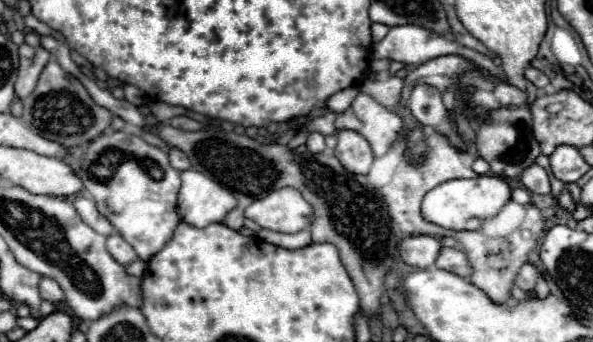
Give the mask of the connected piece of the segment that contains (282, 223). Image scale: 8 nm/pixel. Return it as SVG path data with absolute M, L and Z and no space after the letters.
M284 187L256 199L244 211L246 219L256 221L262 229L278 233L298 233L312 223L312 207L302 199L296 189Z

